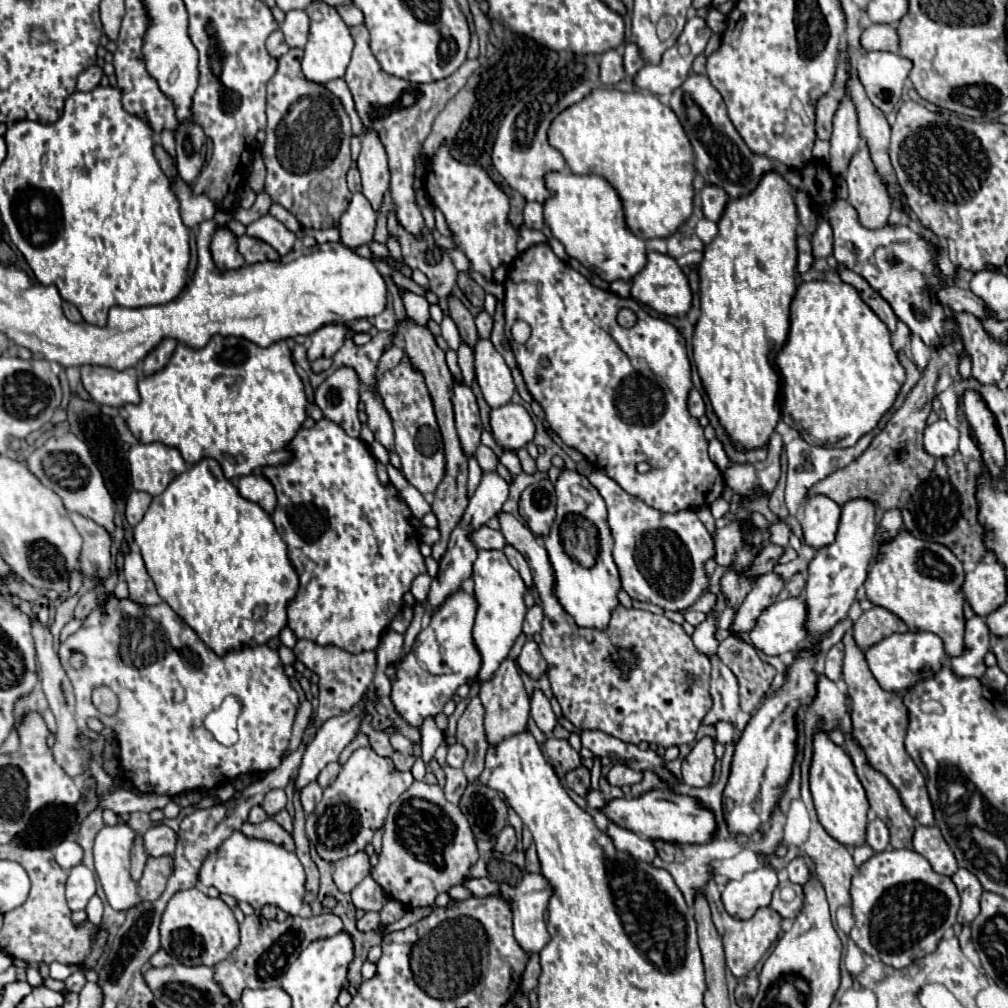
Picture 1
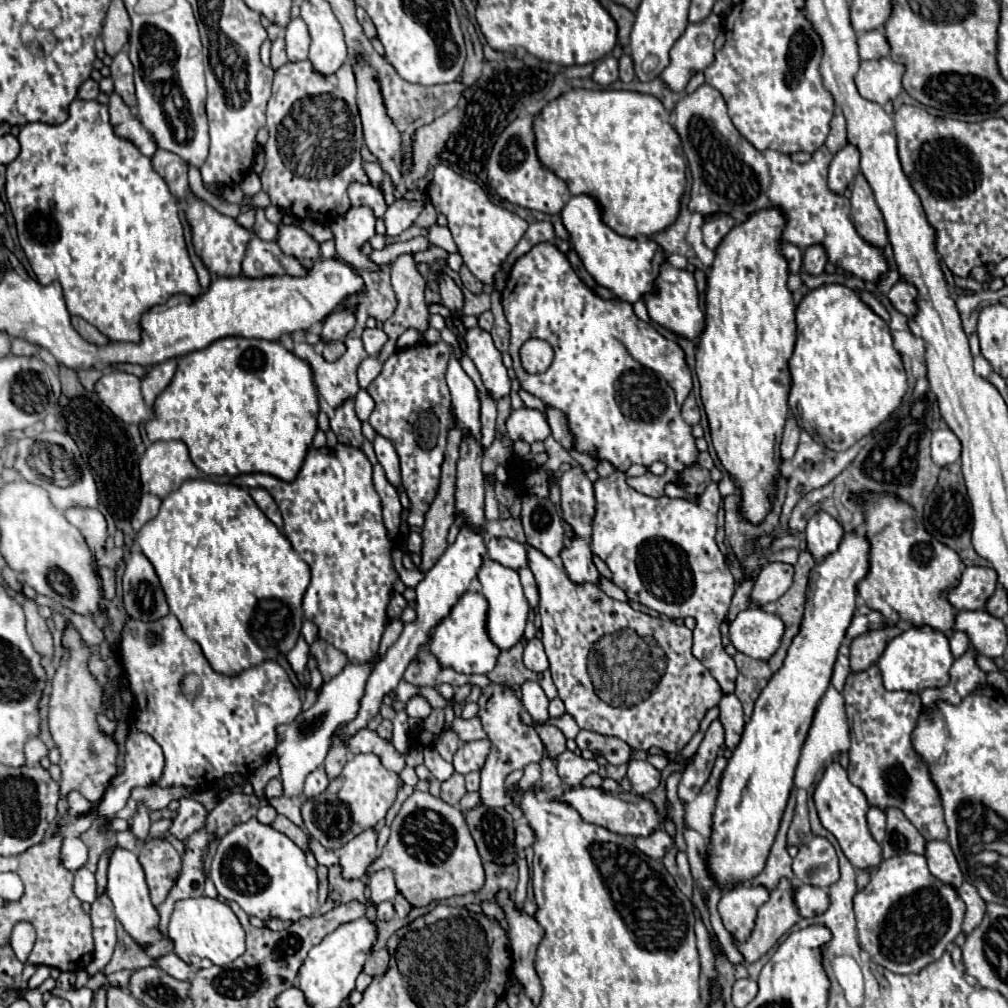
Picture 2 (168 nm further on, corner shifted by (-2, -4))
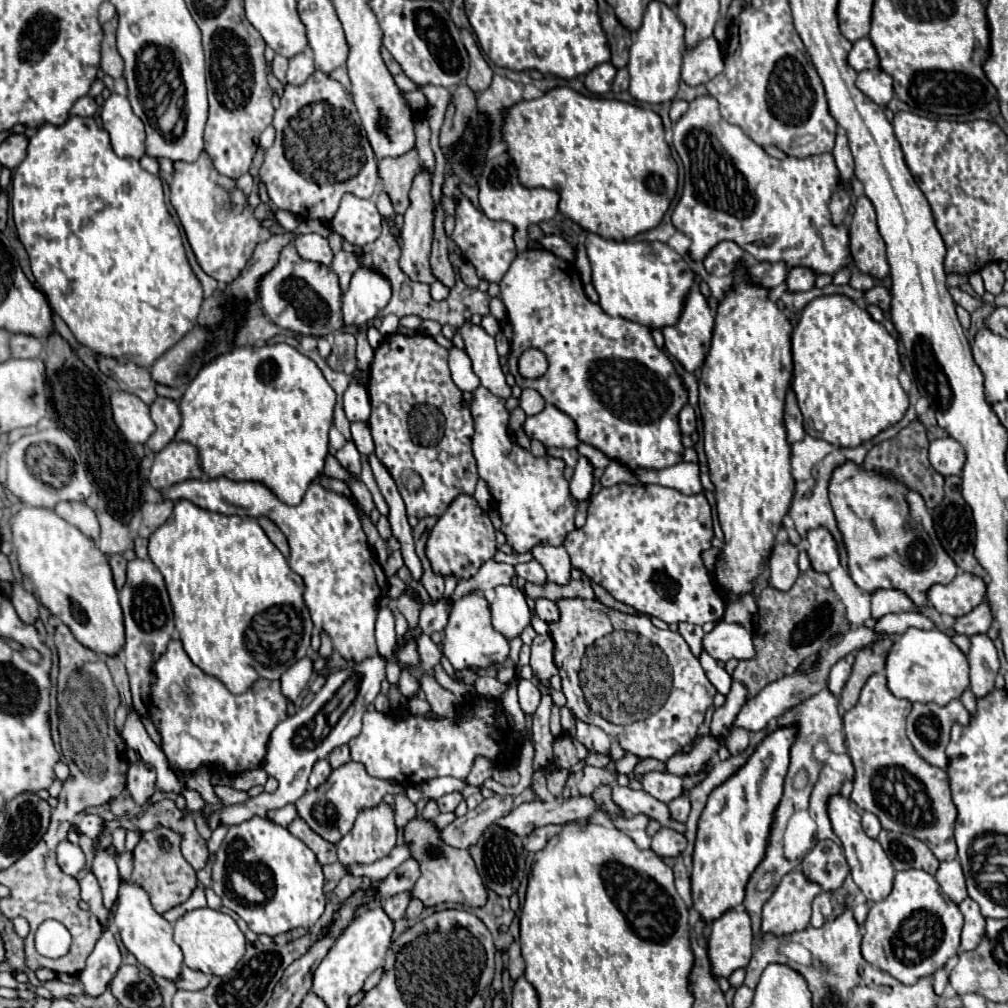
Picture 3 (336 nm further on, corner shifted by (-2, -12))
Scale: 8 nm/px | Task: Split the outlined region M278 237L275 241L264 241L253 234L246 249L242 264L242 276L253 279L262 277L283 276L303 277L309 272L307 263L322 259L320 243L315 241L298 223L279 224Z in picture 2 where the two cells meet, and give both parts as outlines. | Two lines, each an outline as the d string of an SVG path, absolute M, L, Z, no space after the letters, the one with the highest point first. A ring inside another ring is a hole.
M297 222L292 225L280 223L278 227L279 235L276 243L281 247L283 253L305 264L322 259L320 243L315 241L307 231L304 231Z
M253 234L242 264L242 276L253 279L283 276L303 277L309 268L301 260L283 253L276 241L264 241Z

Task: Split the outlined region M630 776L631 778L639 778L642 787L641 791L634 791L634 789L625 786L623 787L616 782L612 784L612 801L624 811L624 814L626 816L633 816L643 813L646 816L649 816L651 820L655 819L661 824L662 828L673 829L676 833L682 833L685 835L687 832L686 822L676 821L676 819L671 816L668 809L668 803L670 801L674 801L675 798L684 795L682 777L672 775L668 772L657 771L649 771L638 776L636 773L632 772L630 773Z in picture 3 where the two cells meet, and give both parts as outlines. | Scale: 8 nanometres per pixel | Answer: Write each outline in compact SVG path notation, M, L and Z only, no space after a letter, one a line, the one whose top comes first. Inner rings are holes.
M649 771L640 775L630 773L631 778L638 777L642 791L655 797L658 801L668 804L680 795L684 795L682 777L668 772Z
M618 783L612 784L612 801L624 811L626 816L645 814L655 819L662 828L669 828L676 833L686 834L686 822L676 821L668 809L668 804L658 801L655 797L645 793L645 791L634 791L629 787L623 787Z

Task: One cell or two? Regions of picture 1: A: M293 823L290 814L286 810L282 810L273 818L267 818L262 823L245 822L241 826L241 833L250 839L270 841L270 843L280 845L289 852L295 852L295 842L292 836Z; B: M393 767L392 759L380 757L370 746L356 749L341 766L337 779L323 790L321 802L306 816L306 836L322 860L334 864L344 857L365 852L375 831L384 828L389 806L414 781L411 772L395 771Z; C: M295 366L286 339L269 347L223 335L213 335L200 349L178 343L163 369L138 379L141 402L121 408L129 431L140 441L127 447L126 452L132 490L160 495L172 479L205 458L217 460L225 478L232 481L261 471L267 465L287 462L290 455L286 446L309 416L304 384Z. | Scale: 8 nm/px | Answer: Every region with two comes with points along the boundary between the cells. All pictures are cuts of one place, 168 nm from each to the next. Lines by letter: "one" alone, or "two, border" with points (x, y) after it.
A: two, border (273, 818), (282, 828), (291, 836)
B: one
C: two, border (139, 442), (156, 441), (171, 446), (189, 465)

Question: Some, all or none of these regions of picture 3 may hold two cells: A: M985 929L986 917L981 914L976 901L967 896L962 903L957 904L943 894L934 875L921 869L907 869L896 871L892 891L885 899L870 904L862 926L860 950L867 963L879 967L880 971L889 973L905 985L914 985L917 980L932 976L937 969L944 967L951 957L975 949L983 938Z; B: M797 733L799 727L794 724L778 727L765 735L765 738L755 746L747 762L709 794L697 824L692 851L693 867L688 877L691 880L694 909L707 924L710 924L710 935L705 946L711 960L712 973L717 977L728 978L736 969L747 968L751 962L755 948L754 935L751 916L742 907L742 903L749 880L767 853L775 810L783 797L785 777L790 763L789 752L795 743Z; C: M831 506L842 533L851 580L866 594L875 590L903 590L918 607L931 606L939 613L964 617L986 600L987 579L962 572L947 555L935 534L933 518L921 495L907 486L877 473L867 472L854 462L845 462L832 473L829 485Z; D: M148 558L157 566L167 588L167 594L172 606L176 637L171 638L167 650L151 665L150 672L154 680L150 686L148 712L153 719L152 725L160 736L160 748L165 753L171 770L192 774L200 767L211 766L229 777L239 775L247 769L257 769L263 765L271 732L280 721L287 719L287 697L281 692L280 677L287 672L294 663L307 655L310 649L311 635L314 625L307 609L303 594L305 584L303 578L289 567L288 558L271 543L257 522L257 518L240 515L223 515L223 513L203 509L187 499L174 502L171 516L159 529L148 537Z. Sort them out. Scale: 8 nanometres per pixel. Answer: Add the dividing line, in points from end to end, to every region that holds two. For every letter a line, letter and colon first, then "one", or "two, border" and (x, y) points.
A: two, border (958, 904), (958, 909), (963, 918), (959, 935), (960, 951)
B: two, border (741, 907), (729, 908), (709, 923)
C: two, border (959, 571), (946, 584), (934, 584), (926, 592), (928, 605)
D: two, border (176, 637), (190, 660), (231, 692), (243, 692), (260, 677), (279, 680)

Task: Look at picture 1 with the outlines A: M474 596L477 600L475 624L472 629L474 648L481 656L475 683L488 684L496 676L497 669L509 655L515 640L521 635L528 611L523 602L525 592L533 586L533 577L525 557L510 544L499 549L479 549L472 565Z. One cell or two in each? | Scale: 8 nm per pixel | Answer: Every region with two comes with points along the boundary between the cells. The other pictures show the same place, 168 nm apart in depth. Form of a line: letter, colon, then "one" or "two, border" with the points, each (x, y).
A: two, border (502, 549), (509, 564), (518, 573), (528, 589)

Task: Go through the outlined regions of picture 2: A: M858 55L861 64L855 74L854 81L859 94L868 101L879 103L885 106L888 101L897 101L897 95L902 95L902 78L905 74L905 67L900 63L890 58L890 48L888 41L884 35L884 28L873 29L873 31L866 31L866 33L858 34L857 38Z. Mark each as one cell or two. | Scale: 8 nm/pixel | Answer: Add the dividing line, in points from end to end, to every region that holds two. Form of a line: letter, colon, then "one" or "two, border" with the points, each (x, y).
A: two, border (889, 57), (882, 56), (862, 61)

